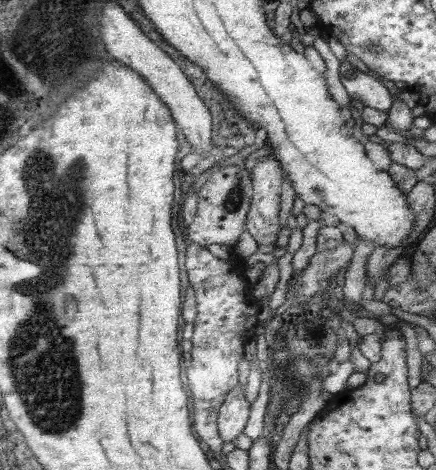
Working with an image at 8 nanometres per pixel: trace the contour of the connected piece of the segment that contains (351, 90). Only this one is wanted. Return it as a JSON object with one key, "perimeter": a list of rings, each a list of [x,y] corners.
{"perimeter":[[[351,62],[341,64],[340,75],[349,96],[355,101],[358,100],[366,106],[388,112],[397,104],[395,96],[381,80],[377,80],[367,72],[362,72]]]}

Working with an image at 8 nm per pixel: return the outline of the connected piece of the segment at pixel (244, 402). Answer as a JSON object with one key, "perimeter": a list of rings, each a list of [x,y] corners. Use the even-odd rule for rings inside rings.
{"perimeter":[[[237,385],[227,395],[218,416],[218,429],[224,442],[233,442],[243,434],[249,414],[251,414],[251,402],[247,400],[244,388]]]}

